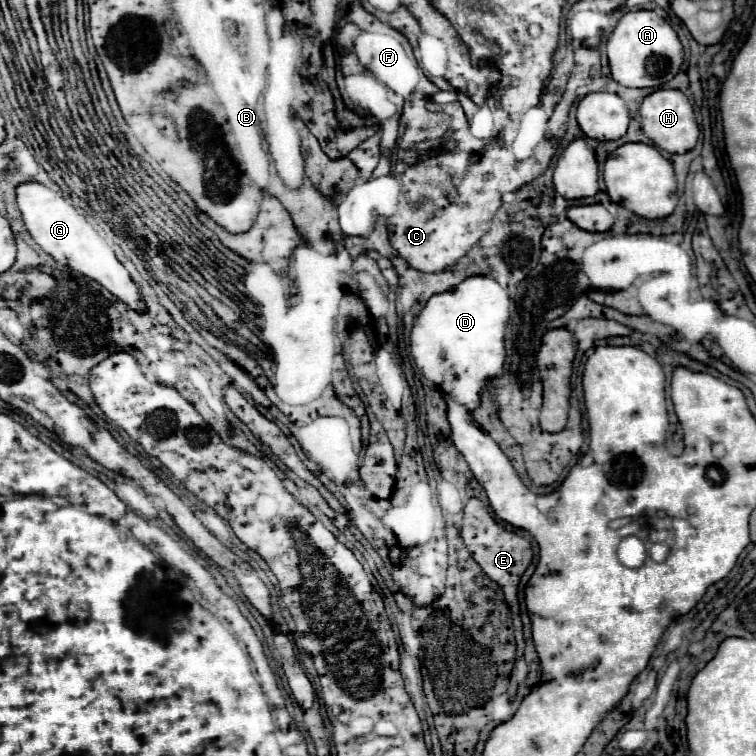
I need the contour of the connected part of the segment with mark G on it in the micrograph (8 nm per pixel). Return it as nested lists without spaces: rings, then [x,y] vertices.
[[[28,181],[16,187],[16,203],[30,237],[48,255],[52,255],[58,263],[94,279],[96,283],[106,287],[112,295],[116,295],[120,301],[124,301],[130,309],[146,311],[136,283],[130,279],[124,265],[116,259],[114,249],[110,245],[104,245],[104,239],[94,231],[94,227],[86,221],[86,217],[78,213],[60,193],[48,189],[42,183]]]

